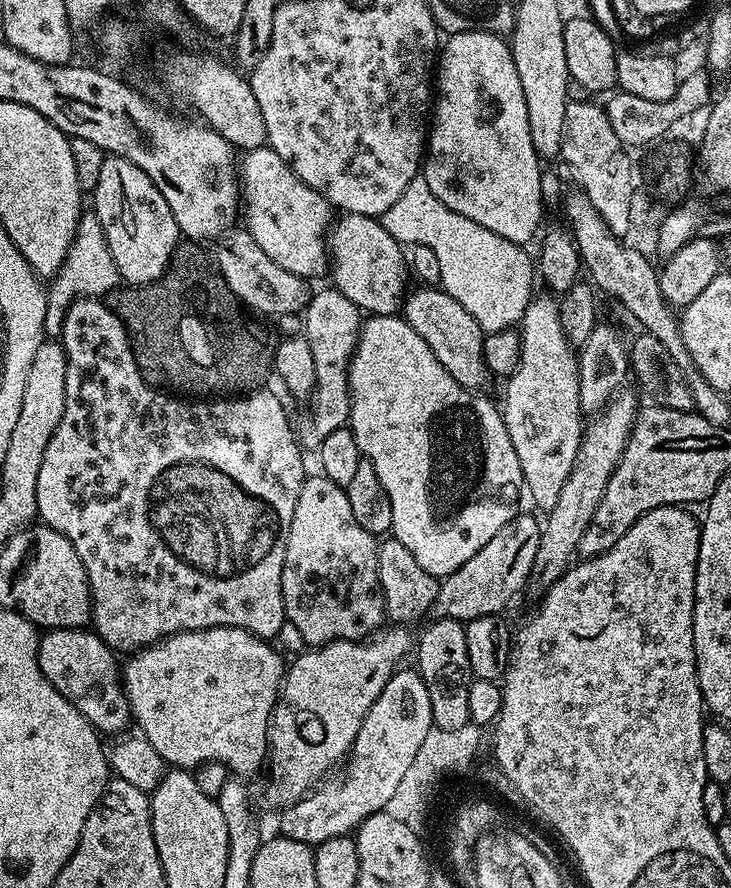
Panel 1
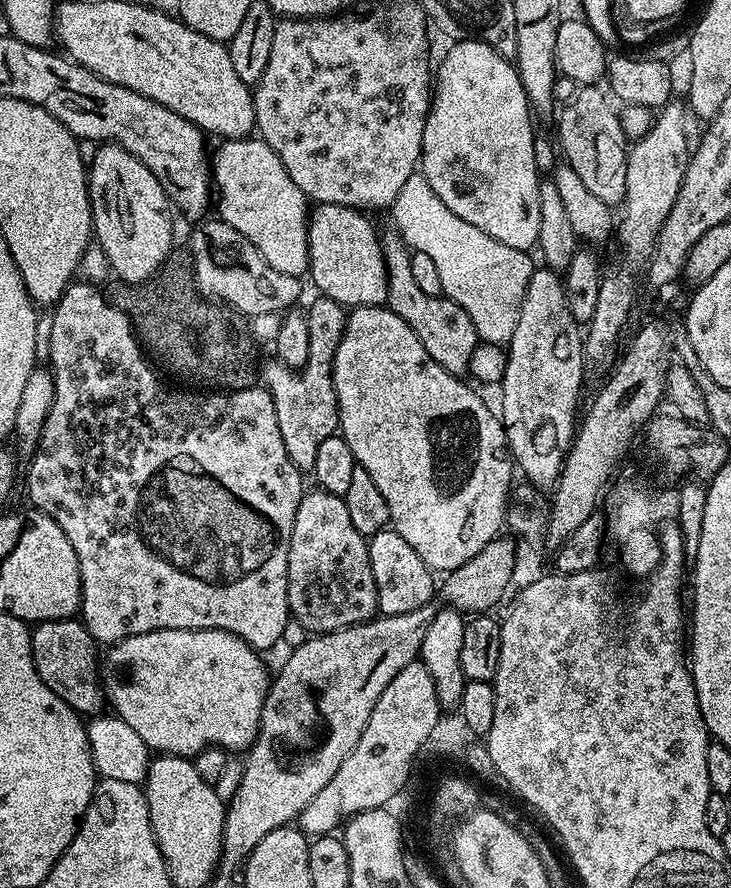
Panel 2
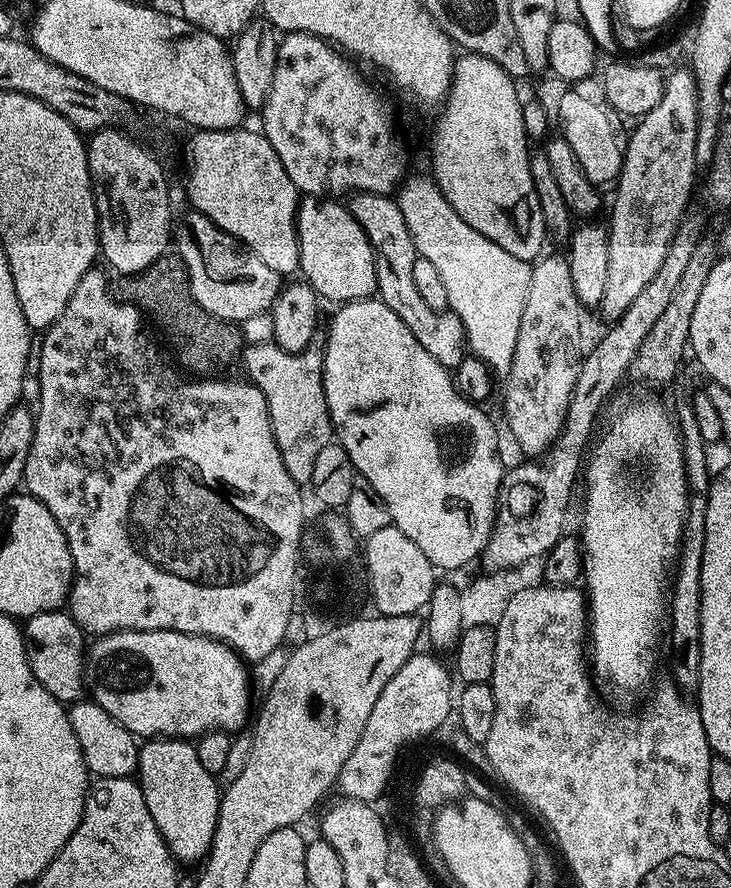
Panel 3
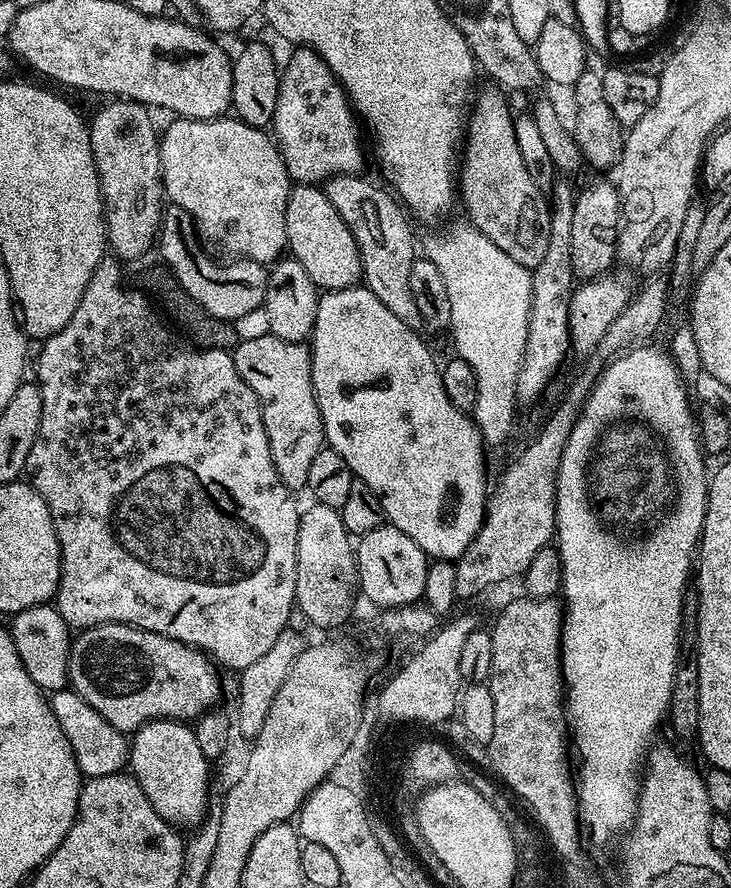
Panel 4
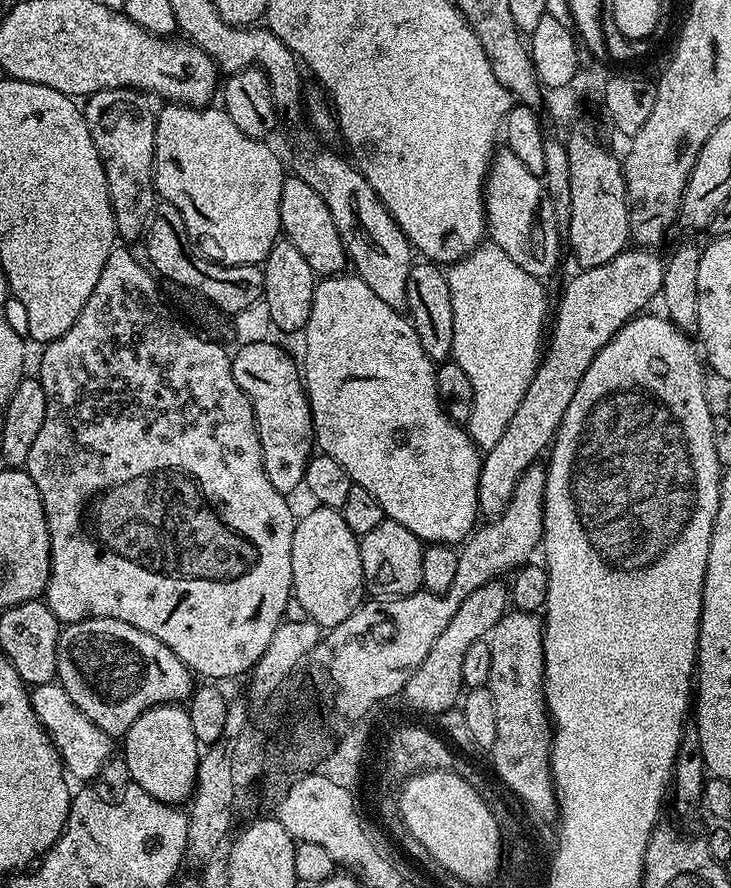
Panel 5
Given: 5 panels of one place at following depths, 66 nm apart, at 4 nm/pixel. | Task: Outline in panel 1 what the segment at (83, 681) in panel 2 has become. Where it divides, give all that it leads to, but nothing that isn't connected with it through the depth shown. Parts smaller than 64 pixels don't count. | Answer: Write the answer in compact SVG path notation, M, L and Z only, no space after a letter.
M53 628L40 636L38 666L42 670L42 674L54 686L54 690L58 690L58 694L62 694L68 699L101 734L107 734L107 732L123 733L127 729L124 727L133 723L132 711L122 687L122 668L118 660L116 664L116 656L117 653L109 648L107 642L92 630Z

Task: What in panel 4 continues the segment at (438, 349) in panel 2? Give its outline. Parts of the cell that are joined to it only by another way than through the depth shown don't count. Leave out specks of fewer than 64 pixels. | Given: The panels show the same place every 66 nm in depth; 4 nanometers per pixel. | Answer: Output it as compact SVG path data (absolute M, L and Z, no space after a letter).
M360 174L334 176L323 185L322 189L333 203L334 209L338 210L338 214L341 215L357 243L361 256L363 287L369 288L378 298L378 302L382 302L382 306L386 306L386 310L391 310L395 316L402 318L402 322L406 322L406 326L416 328L421 323L421 319L418 314L418 306L414 302L414 294L410 294L410 266L418 258L418 244L417 241L416 244L412 241L412 228L408 225L409 213L387 187L381 186L379 183L376 185L372 180L363 180L364 178Z

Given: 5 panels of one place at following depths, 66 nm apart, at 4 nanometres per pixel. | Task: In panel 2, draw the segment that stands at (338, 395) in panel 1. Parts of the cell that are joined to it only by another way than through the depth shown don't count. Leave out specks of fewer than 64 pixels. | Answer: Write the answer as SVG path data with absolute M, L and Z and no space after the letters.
M317 295L317 300L309 308L306 308L308 329L310 330L310 354L303 368L299 371L286 368L279 360L269 359L268 365L262 368L262 384L268 389L268 393L274 398L274 414L278 414L278 430L282 434L282 443L286 445L286 454L290 462L299 468L301 473L311 473L314 466L314 458L318 458L318 446L326 442L326 438L337 435L340 427L340 411L338 410L338 398L332 381L332 363L334 354L338 350L338 342L344 333L346 312L341 304L332 301L324 295Z

